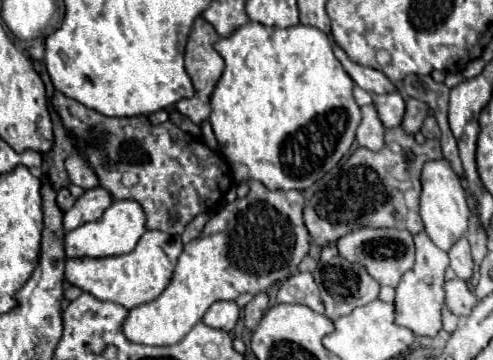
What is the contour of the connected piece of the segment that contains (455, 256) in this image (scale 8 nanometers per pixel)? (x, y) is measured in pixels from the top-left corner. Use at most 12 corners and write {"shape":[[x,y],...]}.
{"shape":[[459,238],[449,260],[455,274],[469,280],[473,274],[471,248],[467,238]]}

